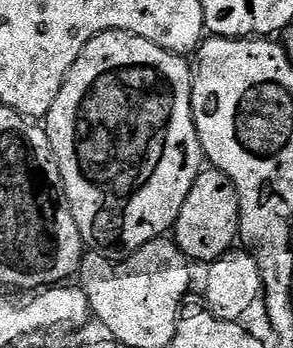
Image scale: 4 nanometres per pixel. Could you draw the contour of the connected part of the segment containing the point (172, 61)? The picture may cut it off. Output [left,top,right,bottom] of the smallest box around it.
[43,31,206,253]

